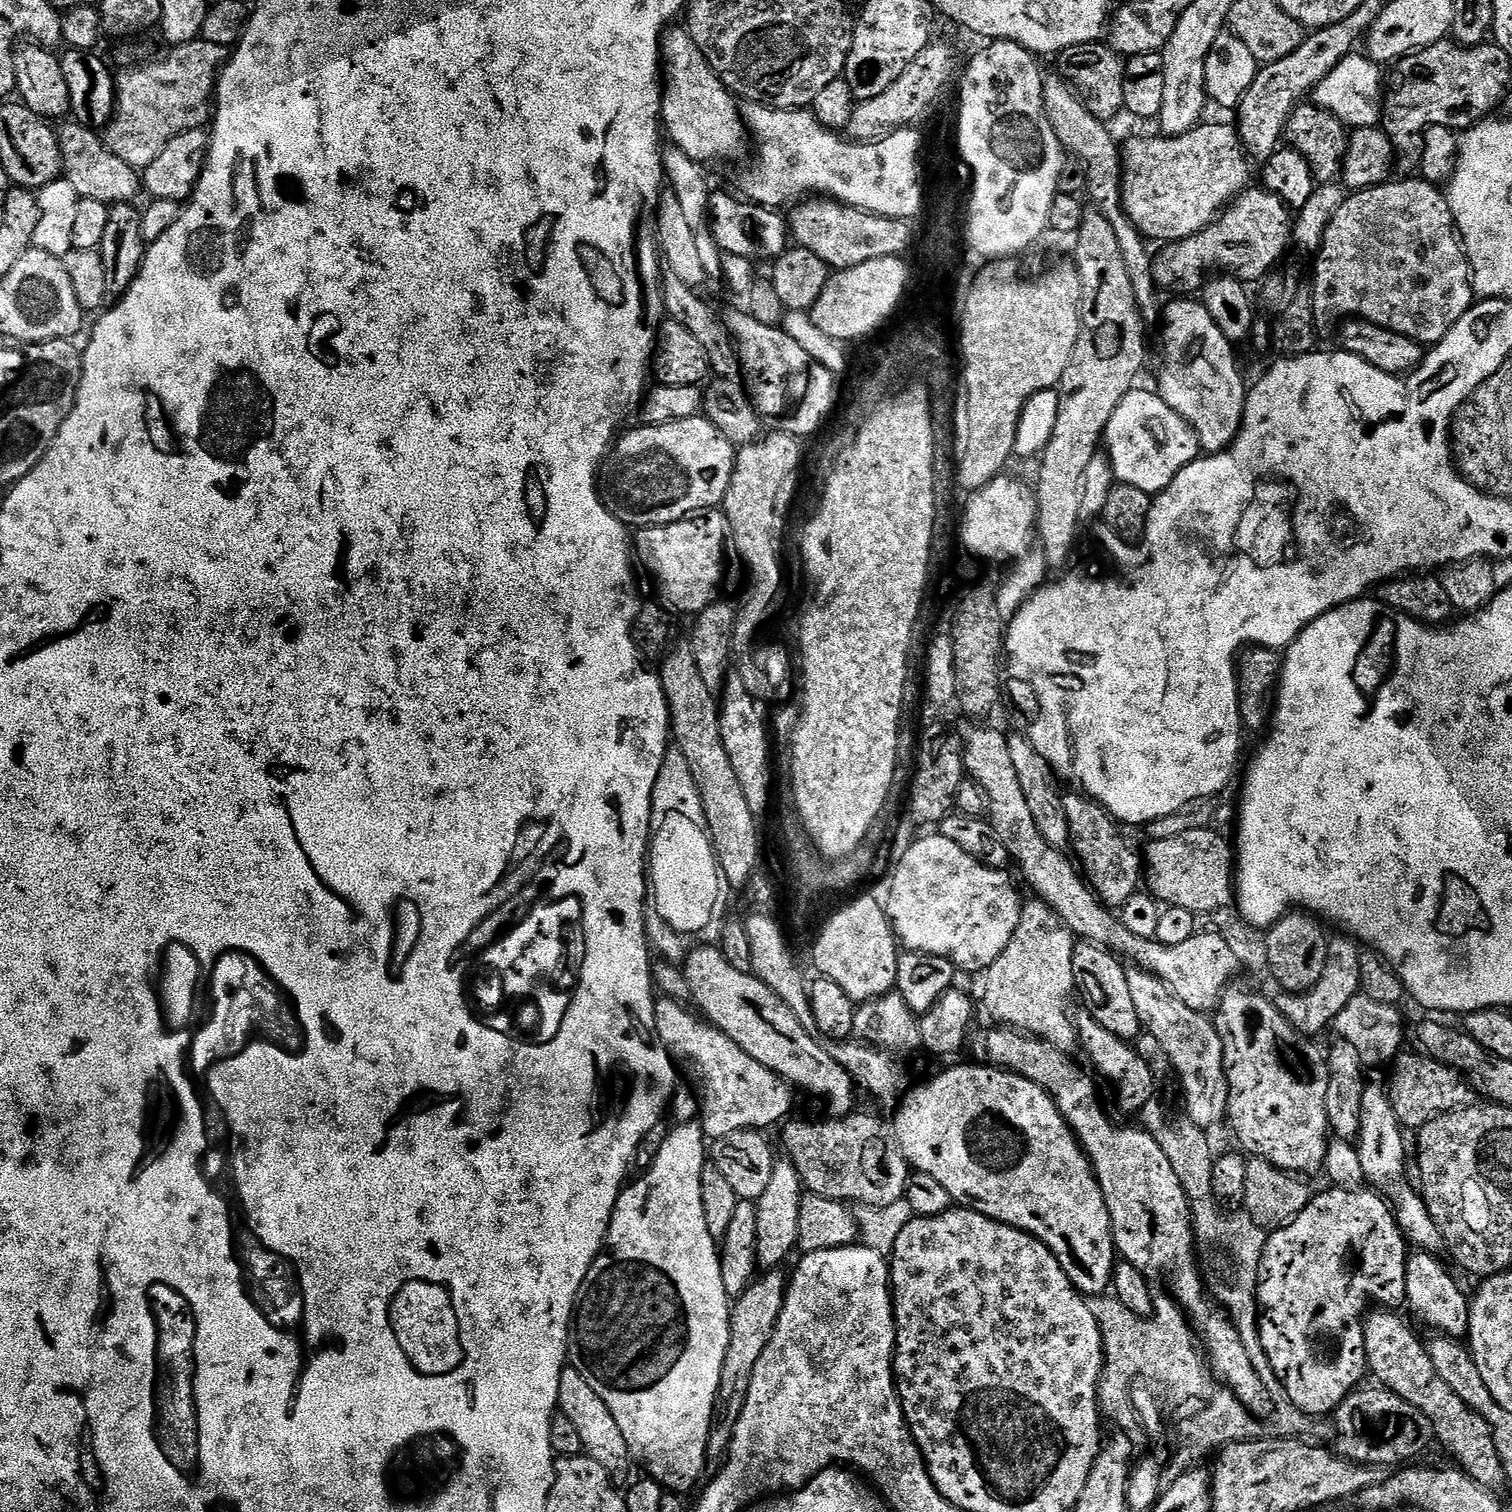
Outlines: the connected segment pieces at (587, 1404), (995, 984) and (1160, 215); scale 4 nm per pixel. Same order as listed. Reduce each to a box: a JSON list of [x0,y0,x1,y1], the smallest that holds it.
[[558,1366,632,1487],[983,898,1078,1054],[1120,122,1252,242]]

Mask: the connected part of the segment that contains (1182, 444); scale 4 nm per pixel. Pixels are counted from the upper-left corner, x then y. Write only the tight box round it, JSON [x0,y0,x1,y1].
[1102,390,1201,494]

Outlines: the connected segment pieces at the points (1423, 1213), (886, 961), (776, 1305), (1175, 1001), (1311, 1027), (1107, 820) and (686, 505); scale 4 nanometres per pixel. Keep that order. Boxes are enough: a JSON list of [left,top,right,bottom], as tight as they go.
[[1355,1102,1446,1254],[812,896,898,1002],[708,1267,789,1466],[1126,967,1228,1130],[1274,934,1360,1038],[1064,791,1142,910],[598,414,738,530]]

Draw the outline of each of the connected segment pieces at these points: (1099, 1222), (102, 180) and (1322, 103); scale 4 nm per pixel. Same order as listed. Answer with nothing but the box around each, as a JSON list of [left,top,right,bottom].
[[894,1064,1118,1298],[59,122,142,205],[1311,54,1386,130]]

